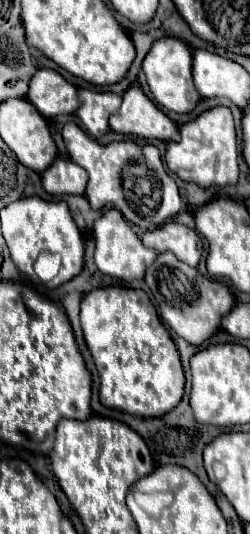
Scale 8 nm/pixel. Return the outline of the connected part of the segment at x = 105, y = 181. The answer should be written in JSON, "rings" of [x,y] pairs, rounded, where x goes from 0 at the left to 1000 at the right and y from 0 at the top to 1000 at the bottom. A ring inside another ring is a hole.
{"rings":[[[268,230],[252,238],[252,260],[284,298],[356,324],[340,369],[372,391],[444,384],[476,391],[508,414],[564,429],[620,429],[628,421],[660,418],[660,410],[724,395],[708,343],[652,316],[644,290],[620,272],[556,272],[532,264],[452,264],[436,272],[396,272],[300,230]]]}

